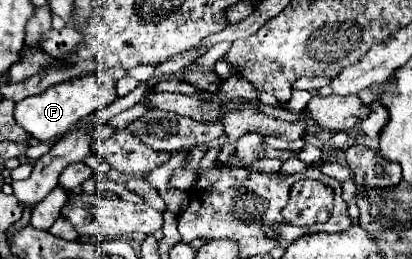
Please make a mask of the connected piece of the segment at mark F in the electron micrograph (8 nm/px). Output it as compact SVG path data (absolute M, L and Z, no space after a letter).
M94 72L88 76L80 76L76 80L60 82L46 92L38 96L28 96L22 102L16 102L16 122L30 132L36 140L50 140L58 134L64 134L72 124L76 124L80 118L86 118L98 108L104 108L112 104L118 98L116 94L116 80L110 78L106 72Z

